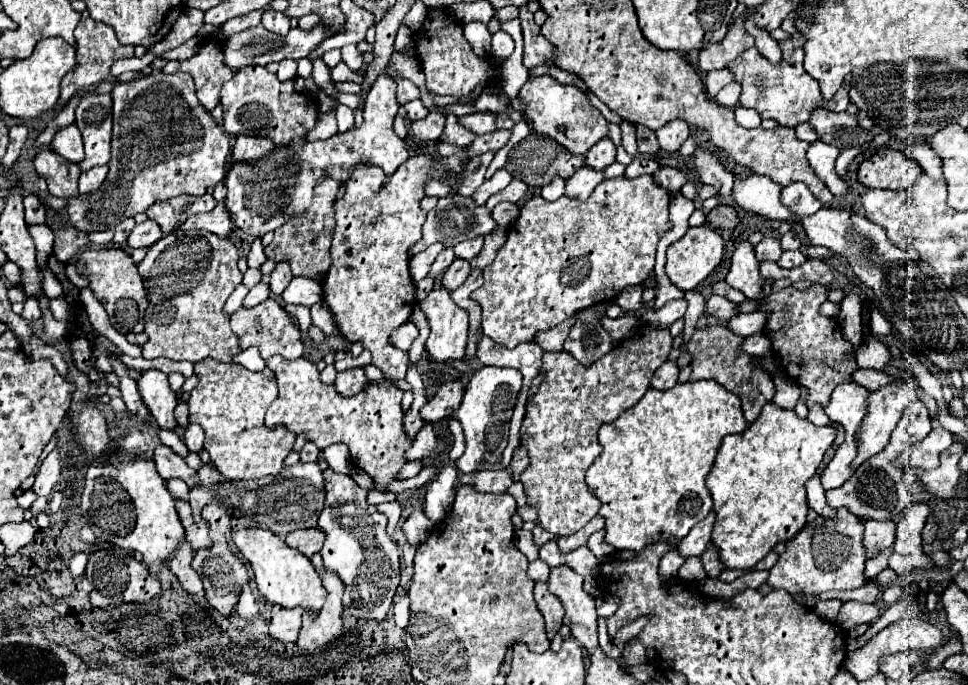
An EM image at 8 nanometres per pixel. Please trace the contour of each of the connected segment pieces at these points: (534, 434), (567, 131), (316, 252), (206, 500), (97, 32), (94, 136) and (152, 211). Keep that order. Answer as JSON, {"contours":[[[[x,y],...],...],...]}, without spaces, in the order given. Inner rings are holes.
{"contours":[[[[643,326],[635,332],[631,340],[621,342],[621,346],[615,346],[611,352],[605,354],[605,358],[599,358],[589,366],[577,362],[573,354],[565,350],[543,354],[543,364],[539,368],[539,374],[543,374],[543,382],[539,384],[537,392],[529,396],[525,406],[525,418],[519,430],[519,448],[527,448],[529,452],[529,466],[523,470],[519,480],[527,494],[527,506],[533,506],[537,510],[537,520],[543,530],[553,532],[557,536],[569,536],[581,530],[593,516],[597,516],[601,504],[589,492],[585,472],[593,464],[597,454],[601,454],[601,444],[597,440],[599,424],[613,422],[621,412],[635,406],[635,402],[643,398],[643,394],[649,390],[655,370],[667,360],[671,348],[673,336],[669,328]]],[[[529,76],[519,92],[523,102],[525,118],[531,122],[533,130],[557,140],[571,154],[585,154],[593,142],[607,136],[607,120],[591,106],[587,96],[575,84],[561,84],[553,76]]],[[[325,176],[323,182],[315,186],[315,196],[313,196],[311,206],[303,214],[287,218],[285,224],[275,230],[273,242],[269,246],[265,246],[265,256],[275,262],[287,260],[291,264],[291,272],[295,276],[313,278],[315,274],[327,274],[325,270],[329,270],[329,266],[331,266],[329,246],[331,246],[333,230],[335,230],[333,202],[337,200],[339,188],[341,188],[341,182]]],[[[297,462],[281,470],[279,476],[261,478],[257,482],[233,482],[221,478],[219,470],[213,464],[203,464],[197,470],[199,484],[191,486],[189,490],[189,504],[193,508],[193,520],[201,522],[201,510],[207,504],[219,504],[227,510],[233,508],[245,516],[253,516],[261,526],[273,530],[279,536],[289,534],[297,528],[313,528],[317,526],[317,514],[321,514],[323,506],[323,476],[317,462]]],[[[91,18],[79,22],[79,26],[75,28],[75,40],[77,40],[77,60],[79,60],[79,66],[77,66],[77,70],[73,74],[65,76],[65,82],[61,82],[59,106],[67,104],[67,100],[73,94],[87,92],[95,84],[107,80],[109,78],[109,70],[111,70],[111,66],[113,66],[115,60],[119,60],[119,58],[131,58],[133,56],[133,46],[121,46],[119,40],[117,40],[115,30],[111,26],[107,26],[103,22],[95,22]]],[[[85,94],[77,106],[75,124],[81,130],[85,144],[85,158],[77,164],[81,172],[107,164],[111,158],[111,96]]],[[[207,192],[203,196],[177,196],[165,202],[157,202],[147,210],[147,216],[151,220],[155,220],[161,228],[163,234],[171,234],[175,232],[175,228],[185,221],[189,214],[197,214],[197,212],[209,212],[215,206],[215,198]]]]}

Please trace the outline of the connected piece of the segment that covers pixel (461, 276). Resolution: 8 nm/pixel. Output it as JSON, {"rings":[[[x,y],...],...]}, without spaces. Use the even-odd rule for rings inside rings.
{"rings":[[[455,258],[455,260],[453,260],[453,264],[445,270],[445,274],[443,274],[443,280],[441,280],[441,282],[443,282],[443,286],[445,286],[445,288],[455,290],[455,288],[459,288],[459,286],[467,280],[469,272],[471,272],[469,262],[467,262],[467,260],[463,260],[463,258]]]}

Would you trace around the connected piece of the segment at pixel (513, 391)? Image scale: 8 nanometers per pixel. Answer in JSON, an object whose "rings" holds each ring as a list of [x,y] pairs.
{"rings":[[[481,366],[471,374],[471,380],[465,388],[463,402],[457,412],[453,412],[453,418],[457,418],[463,424],[465,432],[465,454],[455,462],[457,470],[461,474],[475,472],[481,460],[487,462],[499,462],[501,452],[507,446],[509,438],[509,422],[513,416],[513,408],[517,402],[517,394],[521,390],[521,372],[513,368],[497,368],[497,366]]]}

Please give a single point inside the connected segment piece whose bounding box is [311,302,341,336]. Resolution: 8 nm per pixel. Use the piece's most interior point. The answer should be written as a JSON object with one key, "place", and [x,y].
{"place":[322,318]}

